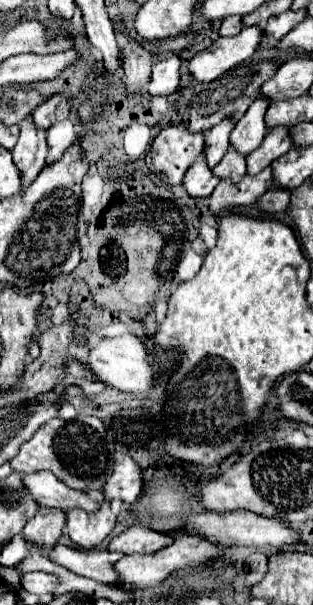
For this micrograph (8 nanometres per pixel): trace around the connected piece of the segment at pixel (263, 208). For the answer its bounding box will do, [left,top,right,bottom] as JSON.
[258,188,290,214]

